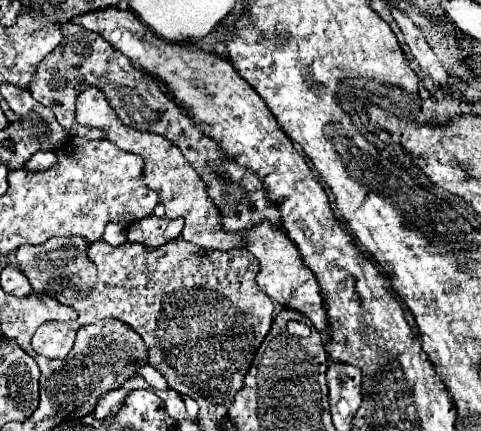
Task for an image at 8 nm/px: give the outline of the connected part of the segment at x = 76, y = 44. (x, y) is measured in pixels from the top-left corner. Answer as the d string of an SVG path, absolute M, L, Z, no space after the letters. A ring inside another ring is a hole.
M74 22L64 24L64 42L60 48L56 48L52 54L46 56L46 60L40 62L40 68L36 70L34 82L28 89L32 98L48 104L52 108L56 120L60 126L66 128L66 132L86 136L86 138L98 138L96 130L92 128L80 128L80 124L74 118L76 112L76 98L78 94L88 88L96 86L104 92L110 106L116 110L122 124L140 130L140 132L156 132L164 138L168 138L172 144L176 144L184 158L192 164L192 168L200 174L208 188L208 196L216 202L216 208L222 214L222 230L226 232L246 232L254 226L262 224L264 220L270 226L282 226L282 216L278 206L268 198L268 192L264 188L264 182L250 170L234 160L230 162L226 152L220 152L220 146L216 140L204 136L192 120L188 120L186 114L178 108L174 100L170 100L162 88L144 72L130 64L130 60L112 48L100 34L88 32L86 28L76 26ZM240 192L248 192L248 200L236 208L236 200L240 200Z

